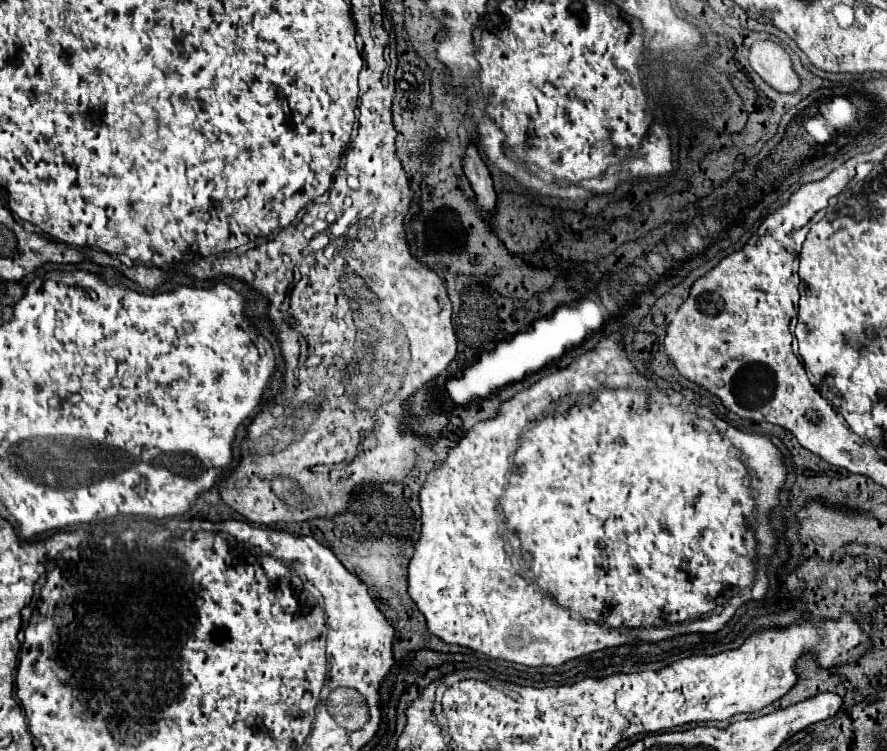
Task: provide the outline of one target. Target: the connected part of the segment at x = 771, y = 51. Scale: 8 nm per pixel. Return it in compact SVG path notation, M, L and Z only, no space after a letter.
M757 41L751 47L749 63L753 71L773 89L793 93L799 89L799 77L791 67L787 49L777 41Z

